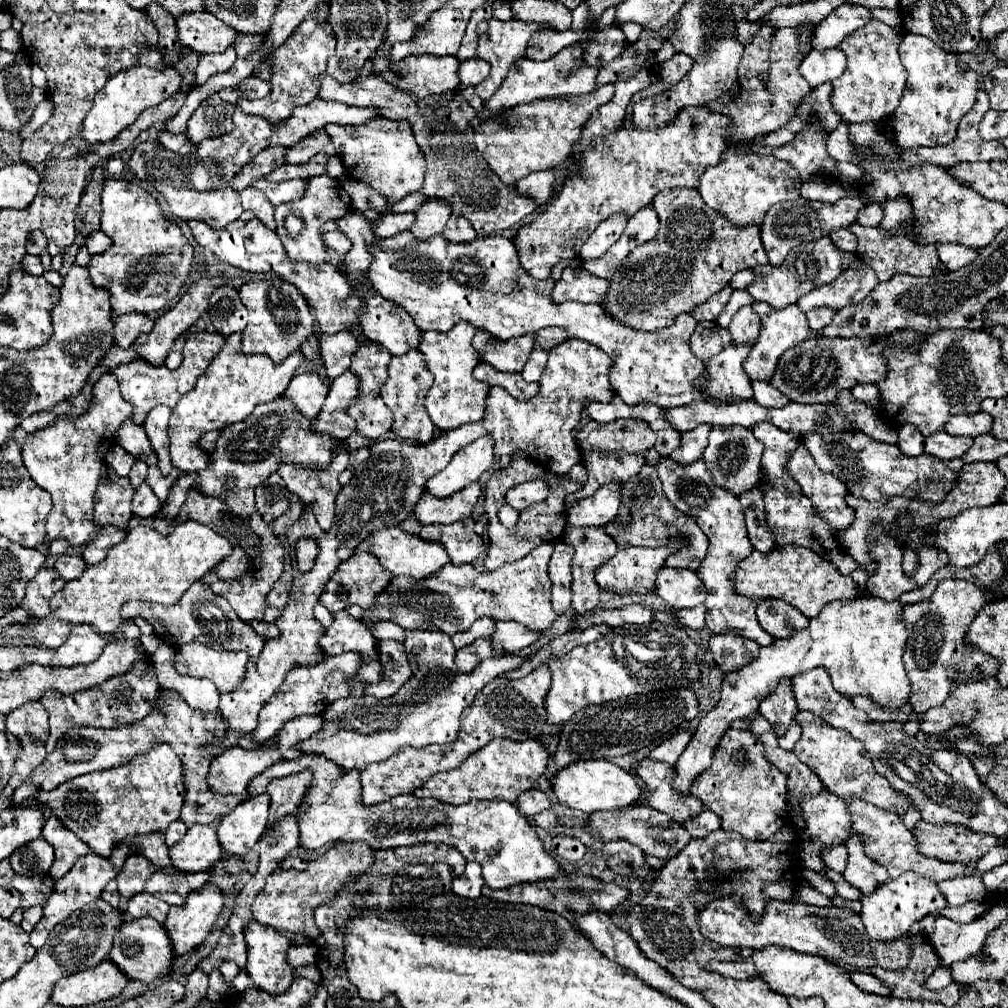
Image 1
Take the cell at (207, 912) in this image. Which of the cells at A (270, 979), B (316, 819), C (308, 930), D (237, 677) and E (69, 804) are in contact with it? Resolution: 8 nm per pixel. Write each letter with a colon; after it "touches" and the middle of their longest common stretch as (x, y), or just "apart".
A: apart
B: apart
C: apart
D: apart
E: apart

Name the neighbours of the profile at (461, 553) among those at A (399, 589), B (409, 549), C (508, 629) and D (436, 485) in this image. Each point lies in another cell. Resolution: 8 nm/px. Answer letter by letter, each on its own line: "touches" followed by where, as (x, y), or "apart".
A: touches (462, 563)
B: touches (438, 543)
C: apart
D: apart

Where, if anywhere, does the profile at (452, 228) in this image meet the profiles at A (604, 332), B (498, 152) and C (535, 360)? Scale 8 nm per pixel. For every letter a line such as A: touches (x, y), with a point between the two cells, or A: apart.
A: touches (457, 241)
B: apart
C: apart

